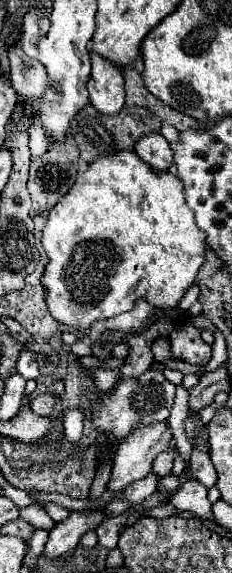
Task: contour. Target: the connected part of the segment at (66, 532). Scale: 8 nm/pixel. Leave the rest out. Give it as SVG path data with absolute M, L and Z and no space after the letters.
M72 511L66 521L56 523L56 527L50 531L50 537L48 537L44 551L42 551L44 557L60 557L66 551L74 549L80 543L82 535L88 529L98 527L102 519L104 519L102 511L94 511L94 513Z

